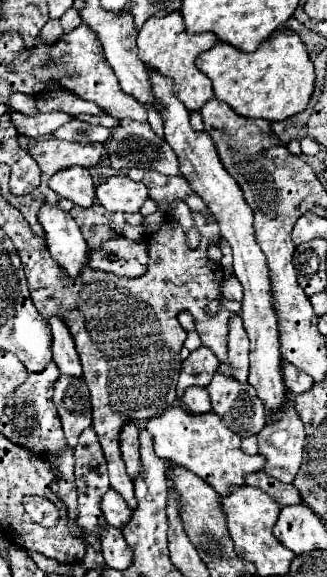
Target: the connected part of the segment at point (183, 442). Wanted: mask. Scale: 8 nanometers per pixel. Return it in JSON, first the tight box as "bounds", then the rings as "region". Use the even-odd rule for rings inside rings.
{"bounds":[146,407,264,497],"region":[[[172,407],[162,415],[152,417],[146,423],[146,429],[150,435],[154,435],[154,451],[158,457],[170,459],[174,465],[190,469],[208,485],[212,485],[220,497],[230,495],[230,487],[244,485],[244,477],[248,473],[262,471],[264,467],[264,455],[246,455],[240,449],[240,437],[230,431],[212,411],[194,415],[182,407]]]}

